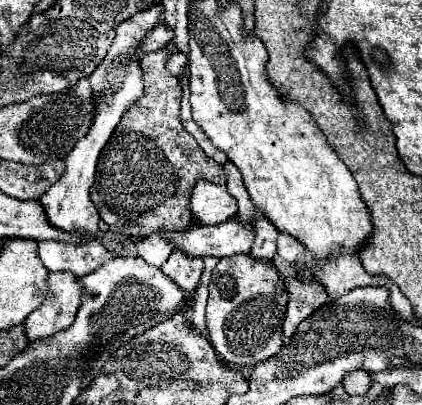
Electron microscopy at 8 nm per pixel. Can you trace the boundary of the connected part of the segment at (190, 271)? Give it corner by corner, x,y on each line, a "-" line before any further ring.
174,249
170,259
160,267
166,277
170,277
178,287
182,287
186,293
194,293
202,275
202,259
188,257
180,249

